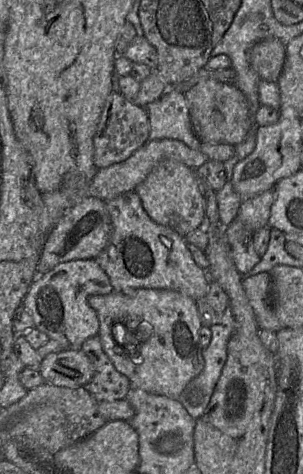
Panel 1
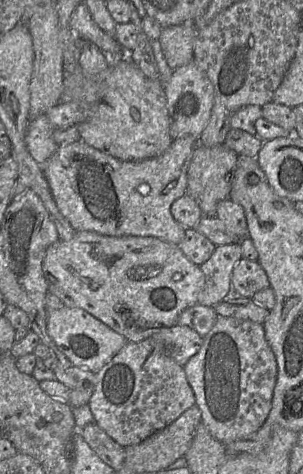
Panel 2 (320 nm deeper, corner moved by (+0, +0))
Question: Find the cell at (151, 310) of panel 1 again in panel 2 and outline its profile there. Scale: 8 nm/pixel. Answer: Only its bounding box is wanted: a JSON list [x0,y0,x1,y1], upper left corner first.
[42,231,205,343]

